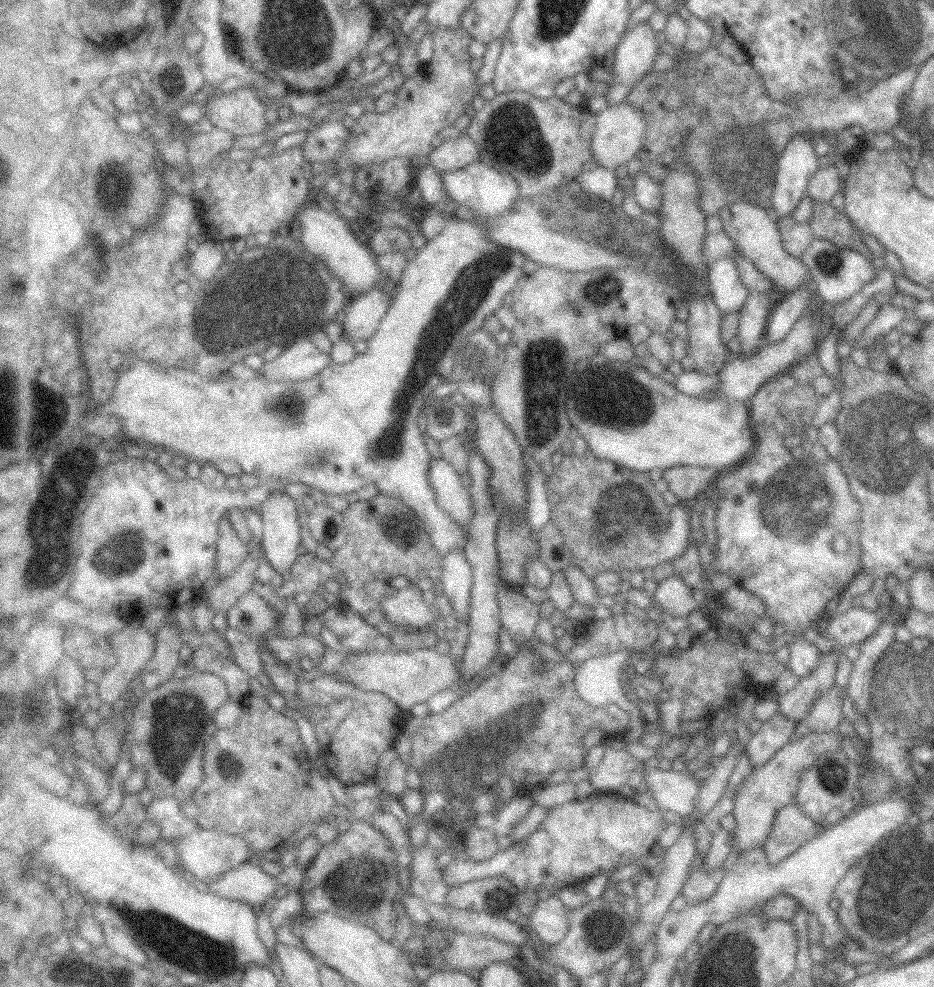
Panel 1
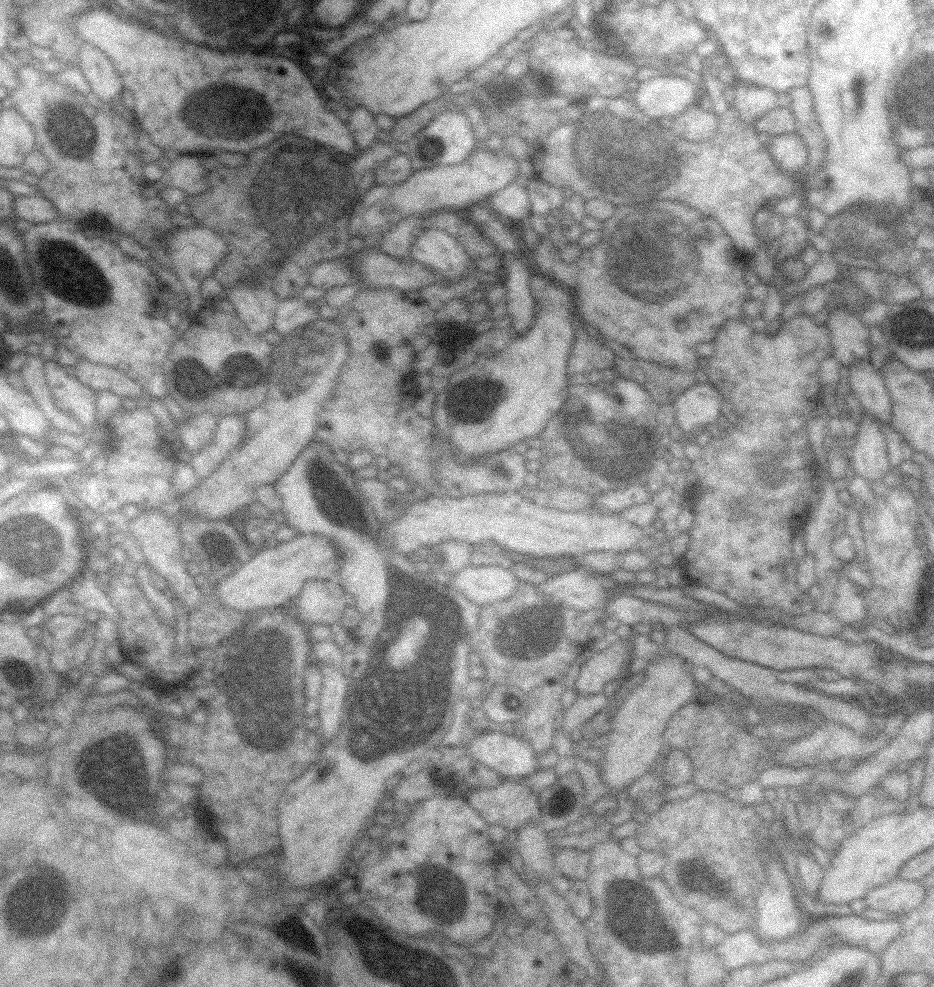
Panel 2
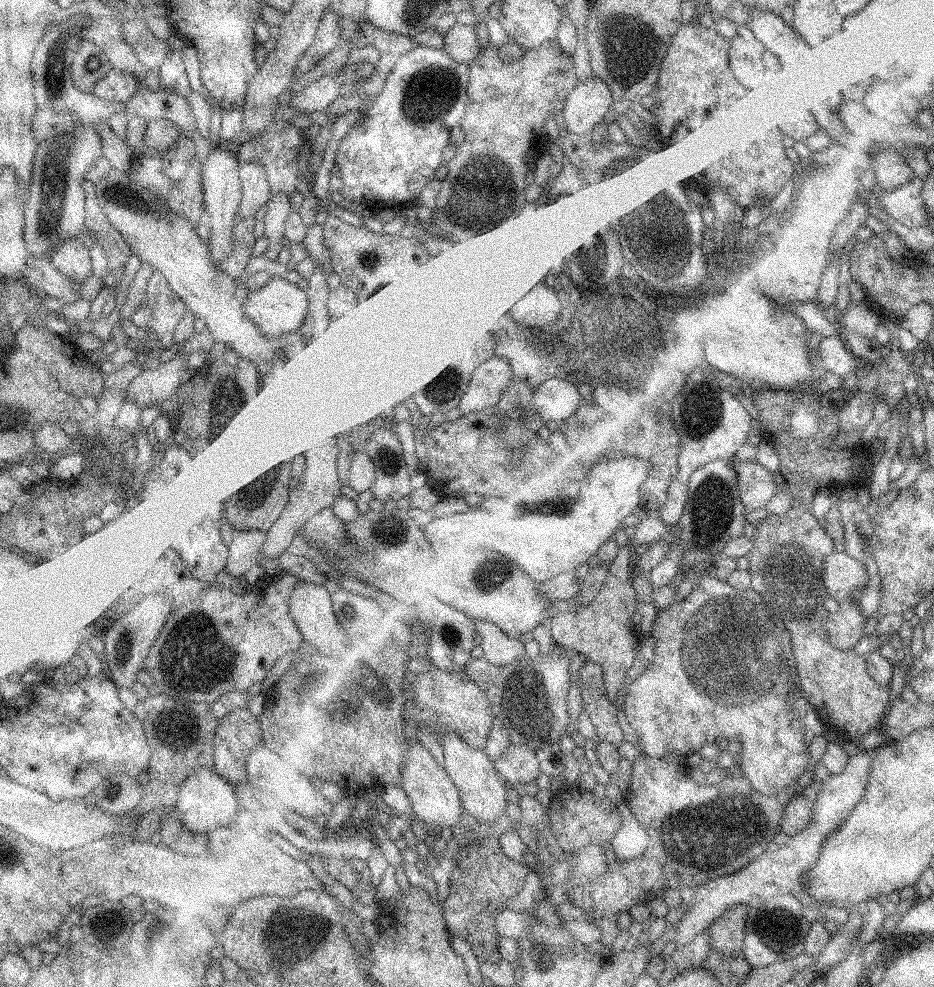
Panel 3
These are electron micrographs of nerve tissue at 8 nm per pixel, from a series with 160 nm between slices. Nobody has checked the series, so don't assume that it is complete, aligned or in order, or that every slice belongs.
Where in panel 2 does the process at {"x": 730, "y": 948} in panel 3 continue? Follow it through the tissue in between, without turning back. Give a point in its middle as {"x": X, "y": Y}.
{"x": 850, "y": 338}

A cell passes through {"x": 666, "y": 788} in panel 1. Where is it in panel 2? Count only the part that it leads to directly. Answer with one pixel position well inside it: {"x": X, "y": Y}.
{"x": 869, "y": 456}

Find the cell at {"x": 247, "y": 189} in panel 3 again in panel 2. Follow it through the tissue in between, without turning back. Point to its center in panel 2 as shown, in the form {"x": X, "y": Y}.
{"x": 24, "y": 415}

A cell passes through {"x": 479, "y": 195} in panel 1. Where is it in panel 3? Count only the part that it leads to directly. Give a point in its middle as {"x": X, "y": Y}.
{"x": 278, "y": 307}

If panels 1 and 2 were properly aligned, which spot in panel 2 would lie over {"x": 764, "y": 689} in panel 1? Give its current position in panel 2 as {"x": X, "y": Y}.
{"x": 810, "y": 361}

